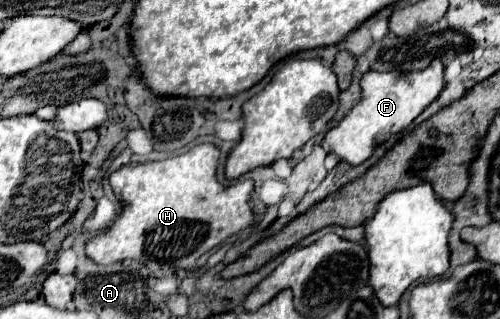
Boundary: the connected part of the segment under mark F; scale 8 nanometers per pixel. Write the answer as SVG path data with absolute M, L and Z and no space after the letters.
M433 60L421 72L365 72L361 76L361 100L343 116L343 120L325 134L323 148L335 152L351 166L363 164L381 138L389 140L407 128L443 90L445 66Z

